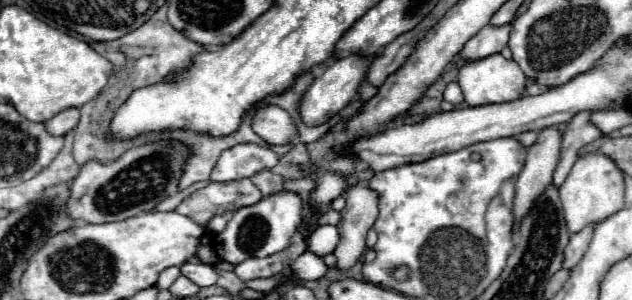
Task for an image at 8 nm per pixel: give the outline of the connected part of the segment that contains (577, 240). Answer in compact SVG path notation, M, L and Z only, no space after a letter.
M586 227L580 233L570 235L570 243L564 249L564 263L562 263L564 269L572 269L582 259L582 255L588 249L588 243L592 239L592 231L594 231L594 227Z

